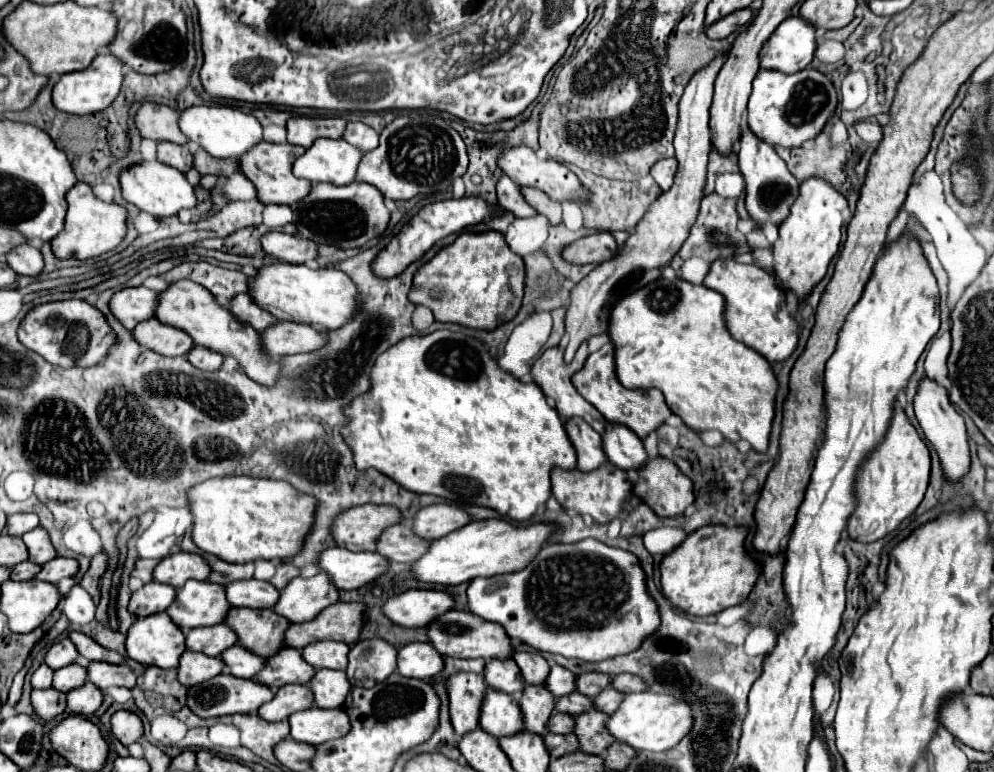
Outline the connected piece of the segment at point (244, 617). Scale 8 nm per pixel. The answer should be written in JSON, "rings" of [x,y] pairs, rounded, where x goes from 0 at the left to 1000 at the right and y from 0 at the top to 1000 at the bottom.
{"rings":[[[233,788],[227,795],[225,808],[237,819],[241,837],[264,852],[270,852],[274,845],[284,839],[282,821],[286,821],[292,806],[284,798],[278,798],[278,793],[272,788]]]}

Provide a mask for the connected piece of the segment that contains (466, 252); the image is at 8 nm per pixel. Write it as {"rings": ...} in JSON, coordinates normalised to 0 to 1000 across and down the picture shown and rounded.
{"rings":[[[499,298],[475,303],[463,303],[457,316],[447,319],[433,339],[429,339],[423,352],[419,352],[414,376],[410,386],[416,394],[431,396],[441,417],[455,417],[479,427],[497,427],[503,417],[511,417],[519,409],[527,386],[527,352],[523,352],[523,332],[513,324],[507,306]]]}

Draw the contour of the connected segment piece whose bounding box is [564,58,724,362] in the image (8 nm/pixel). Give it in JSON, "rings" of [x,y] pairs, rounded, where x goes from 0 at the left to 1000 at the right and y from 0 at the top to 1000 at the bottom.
{"rings":[[[720,75],[716,83],[706,88],[696,98],[692,106],[688,124],[684,130],[684,153],[682,166],[678,176],[678,192],[680,192],[680,207],[682,207],[682,225],[678,231],[678,241],[672,249],[666,249],[664,256],[654,267],[654,272],[648,277],[648,282],[642,288],[640,301],[630,311],[624,329],[612,339],[602,342],[588,363],[584,363],[573,383],[575,391],[569,404],[569,433],[571,433],[571,448],[567,453],[567,469],[575,469],[581,448],[590,440],[594,440],[600,433],[612,433],[614,425],[614,407],[616,396],[622,394],[622,386],[628,386],[630,381],[648,373],[650,368],[664,360],[666,347],[672,345],[684,324],[688,308],[692,306],[692,293],[700,285],[700,272],[704,269],[704,251],[708,246],[710,236],[710,212],[712,212],[712,197],[714,197],[714,137],[716,137],[716,122],[718,122],[718,101],[726,85],[728,75]]]}

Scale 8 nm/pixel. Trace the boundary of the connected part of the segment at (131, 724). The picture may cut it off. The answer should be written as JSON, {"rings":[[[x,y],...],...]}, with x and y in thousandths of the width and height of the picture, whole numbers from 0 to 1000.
{"rings":[[[127,920],[115,922],[113,930],[111,930],[111,940],[113,940],[113,951],[125,966],[131,966],[133,961],[139,961],[143,956],[143,948],[145,948],[143,933],[137,925],[127,922]]]}

